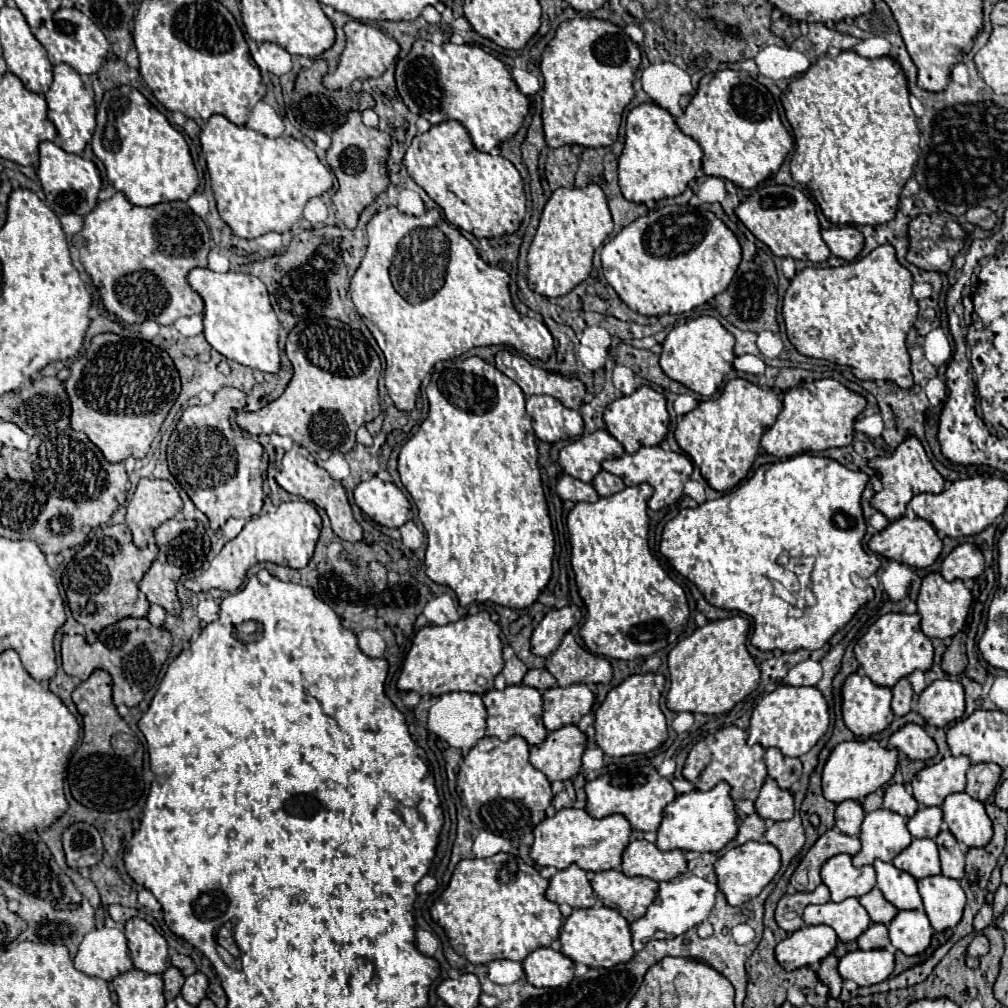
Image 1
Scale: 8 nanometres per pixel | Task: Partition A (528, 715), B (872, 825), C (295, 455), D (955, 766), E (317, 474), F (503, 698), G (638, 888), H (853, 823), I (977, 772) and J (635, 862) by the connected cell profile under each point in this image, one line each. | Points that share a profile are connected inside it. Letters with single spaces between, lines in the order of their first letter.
A F
B
C E
D
G
H
I
J

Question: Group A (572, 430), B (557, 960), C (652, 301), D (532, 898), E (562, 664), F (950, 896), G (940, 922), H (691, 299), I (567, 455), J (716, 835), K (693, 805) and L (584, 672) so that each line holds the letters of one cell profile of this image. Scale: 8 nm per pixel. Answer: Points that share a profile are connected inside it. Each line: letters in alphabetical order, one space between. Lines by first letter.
A
B
C H
D
E L
F G
I
J K

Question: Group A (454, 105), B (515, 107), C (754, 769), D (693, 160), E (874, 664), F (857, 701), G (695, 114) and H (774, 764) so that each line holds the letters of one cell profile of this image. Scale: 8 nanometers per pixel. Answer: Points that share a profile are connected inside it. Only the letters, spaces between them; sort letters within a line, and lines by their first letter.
A B
C
D
E
F
G
H

